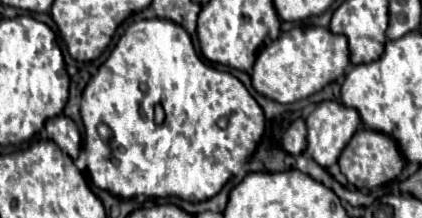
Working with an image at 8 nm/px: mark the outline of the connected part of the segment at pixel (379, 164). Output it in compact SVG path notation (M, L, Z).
M361 127L353 137L351 141L345 145L341 157L339 157L339 167L341 167L341 173L347 177L347 181L351 185L355 185L357 189L365 187L365 189L373 189L373 187L379 187L387 181L393 181L399 177L401 169L405 165L405 159L399 151L399 147L395 145L395 141L383 133L377 133L377 131L371 131L371 129L365 129Z

